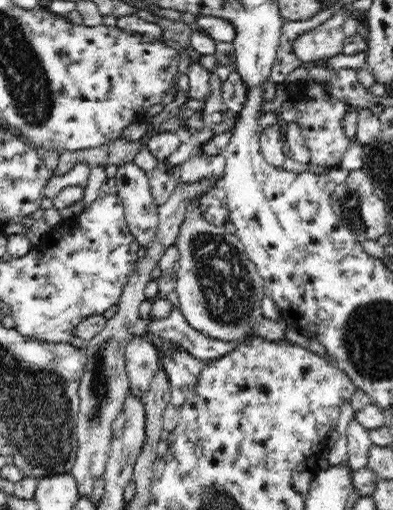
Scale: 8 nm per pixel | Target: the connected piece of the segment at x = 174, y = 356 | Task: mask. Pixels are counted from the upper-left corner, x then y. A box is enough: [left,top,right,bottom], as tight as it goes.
[144,333,205,407]

